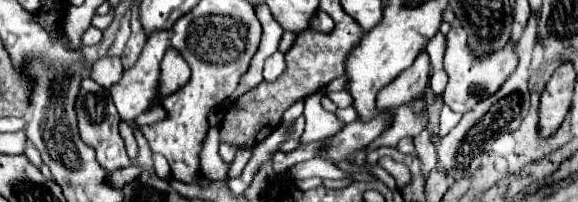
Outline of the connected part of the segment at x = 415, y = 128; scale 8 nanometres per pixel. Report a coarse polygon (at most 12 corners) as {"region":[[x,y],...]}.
{"region":[[404,104],[394,126],[367,149],[396,146],[428,126],[428,110],[416,114]]}

